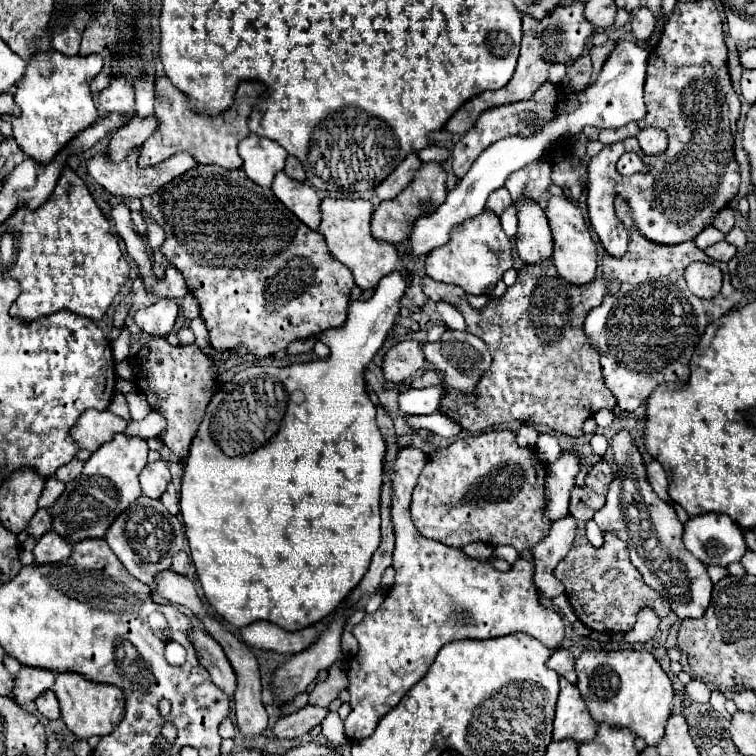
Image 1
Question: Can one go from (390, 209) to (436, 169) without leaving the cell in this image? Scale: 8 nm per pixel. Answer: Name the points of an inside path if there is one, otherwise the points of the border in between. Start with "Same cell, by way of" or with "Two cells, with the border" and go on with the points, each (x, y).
Same cell, by way of (405, 206)

